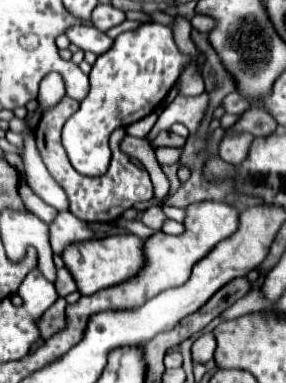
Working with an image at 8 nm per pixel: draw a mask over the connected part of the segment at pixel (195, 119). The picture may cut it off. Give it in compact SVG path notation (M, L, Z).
M202 93L198 97L184 97L184 95L178 95L172 103L168 103L164 107L164 111L160 113L152 133L148 135L148 141L152 141L160 131L168 131L174 123L182 123L188 127L190 135L196 135L200 125L202 125L202 119L206 117L206 109L208 109L208 93Z

